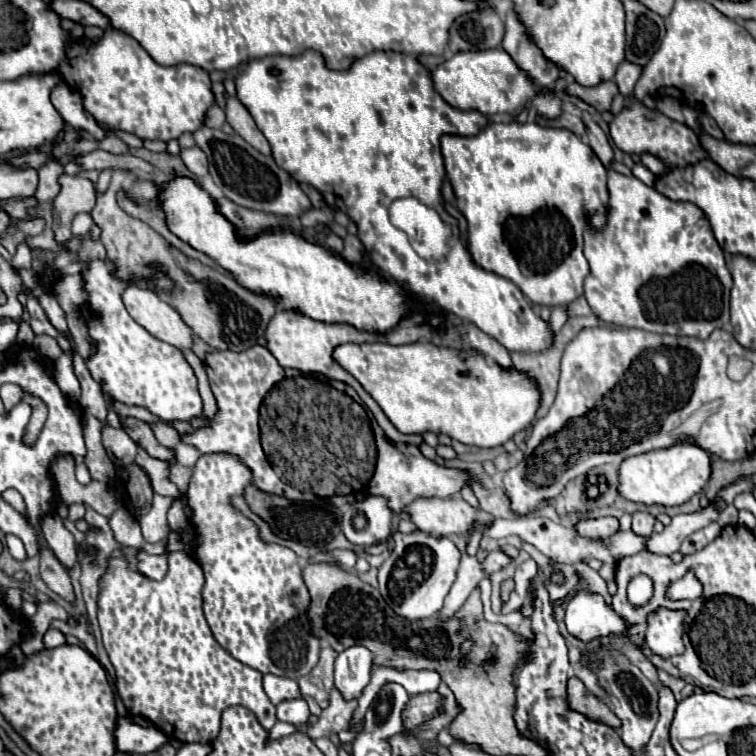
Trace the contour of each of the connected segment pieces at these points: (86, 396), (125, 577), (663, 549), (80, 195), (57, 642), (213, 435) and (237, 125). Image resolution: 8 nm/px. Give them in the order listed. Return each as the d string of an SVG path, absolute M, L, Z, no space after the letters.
M79 354L73 358L73 366L75 366L75 374L77 374L79 382L81 382L79 404L83 406L83 410L87 414L93 414L99 420L105 420L105 416L107 416L107 400L105 400L105 394L101 390L101 384L97 380L93 380L89 368L85 366L85 362L83 362L83 358Z
M115 550L109 558L109 568L105 570L105 574L101 576L99 580L99 598L97 598L97 606L99 606L99 626L101 626L101 634L103 634L103 644L105 644L105 650L109 654L109 660L115 668L115 674L117 674L117 692L123 700L123 704L131 710L131 714L141 714L145 718L149 718L165 736L169 738L177 738L179 742L199 742L199 744L209 744L211 740L217 738L219 734L219 720L221 720L221 714L227 706L235 706L235 704L241 704L245 708L249 708L251 712L255 712L257 720L261 722L261 726L265 730L271 730L273 724L277 722L277 716L275 716L275 706L271 704L271 700L267 698L265 690L263 690L263 674L241 664L239 660L231 658L213 638L209 626L207 626L207 620L203 616L203 610L201 610L201 590L203 590L203 584L205 584L205 578L203 578L203 570L201 566L191 560L185 552L171 552L169 554L169 570L165 574L163 580L151 580L147 576L143 576L141 572L137 570L131 570L129 568L129 562L127 562L127 556L123 550Z
M709 506L707 510L701 510L701 512L695 512L695 514L681 514L681 516L675 516L671 520L669 526L665 526L665 530L661 534L653 532L651 536L647 536L645 540L645 550L651 552L651 554L661 554L661 556L671 556L673 552L679 552L679 546L681 542L693 534L695 530L715 522L719 516L719 512Z
M59 176L59 194L53 200L53 232L59 242L59 246L65 248L65 244L71 240L71 222L75 214L91 212L95 206L95 186L91 180L83 176Z
M49 628L43 642L45 642L45 648L57 648L57 646L61 646L65 642L65 636L63 636L63 632L59 632L55 628Z
M255 344L245 352L231 352L231 350L213 350L203 360L211 390L217 398L219 412L215 414L213 422L197 432L181 434L185 444L195 446L201 454L231 454L241 464L245 464L253 474L253 484L271 494L285 494L285 484L277 478L271 464L267 462L261 442L259 442L259 406L265 394L277 385L284 377L284 369L279 366L272 354L267 354L265 346Z
M225 80L225 90L227 90L227 106L225 106L225 114L227 114L227 122L231 124L231 128L245 140L251 142L251 146L255 146L255 150L259 150L261 154L271 154L269 142L267 138L261 134L261 130L255 126L255 120L251 118L249 110L239 102L237 94L235 94L235 84L231 80Z

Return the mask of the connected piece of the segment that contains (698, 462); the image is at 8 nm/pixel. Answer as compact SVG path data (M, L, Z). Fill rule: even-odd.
M693 442L671 446L671 450L653 450L635 458L625 458L617 470L617 492L621 498L635 504L679 506L705 488L711 474L709 462L709 454L705 450L699 450Z

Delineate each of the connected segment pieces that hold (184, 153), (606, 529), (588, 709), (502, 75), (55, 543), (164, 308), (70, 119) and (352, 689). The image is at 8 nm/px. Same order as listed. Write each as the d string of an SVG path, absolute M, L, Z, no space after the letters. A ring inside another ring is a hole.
M199 146L193 148L181 148L181 160L185 162L185 166L195 174L195 176L205 176L207 174L207 156L203 154L203 150Z
M597 518L597 520L585 520L585 522L577 524L577 532L581 536L601 538L601 540L605 540L609 534L617 532L617 528L619 528L617 518Z
M571 678L571 682L567 684L567 694L573 710L579 710L581 714L595 718L597 722L607 722L611 728L619 728L619 720L611 714L607 704L593 696L579 678Z
M503 48L493 50L469 50L469 52L457 52L449 60L441 62L437 68L429 72L435 90L441 94L441 98L459 110L477 110L485 116L493 116L499 112L513 112L517 108L529 108L535 106L539 114L547 118L557 118L561 114L561 102L553 92L539 94L523 74L519 74L519 68L515 62L511 62L511 56Z
M49 514L41 522L41 530L43 530L45 542L53 550L55 558L65 568L73 568L73 564L75 564L75 540L73 540L71 532L63 526L61 518L57 514Z
M127 286L121 294L121 300L131 318L151 336L175 348L191 348L191 330L187 330L187 324L179 318L175 308L159 294L151 290L141 290L137 286Z
M55 86L51 90L51 104L69 126L89 132L95 140L105 138L105 132L97 126L95 118L83 108L83 98L77 90L71 90L69 86Z
M351 646L335 660L335 688L345 700L359 700L371 680L371 652Z

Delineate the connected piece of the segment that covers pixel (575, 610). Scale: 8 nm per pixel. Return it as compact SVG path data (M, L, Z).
M579 592L569 604L565 612L567 630L589 642L611 632L625 634L625 622L603 602L599 594L585 594Z

